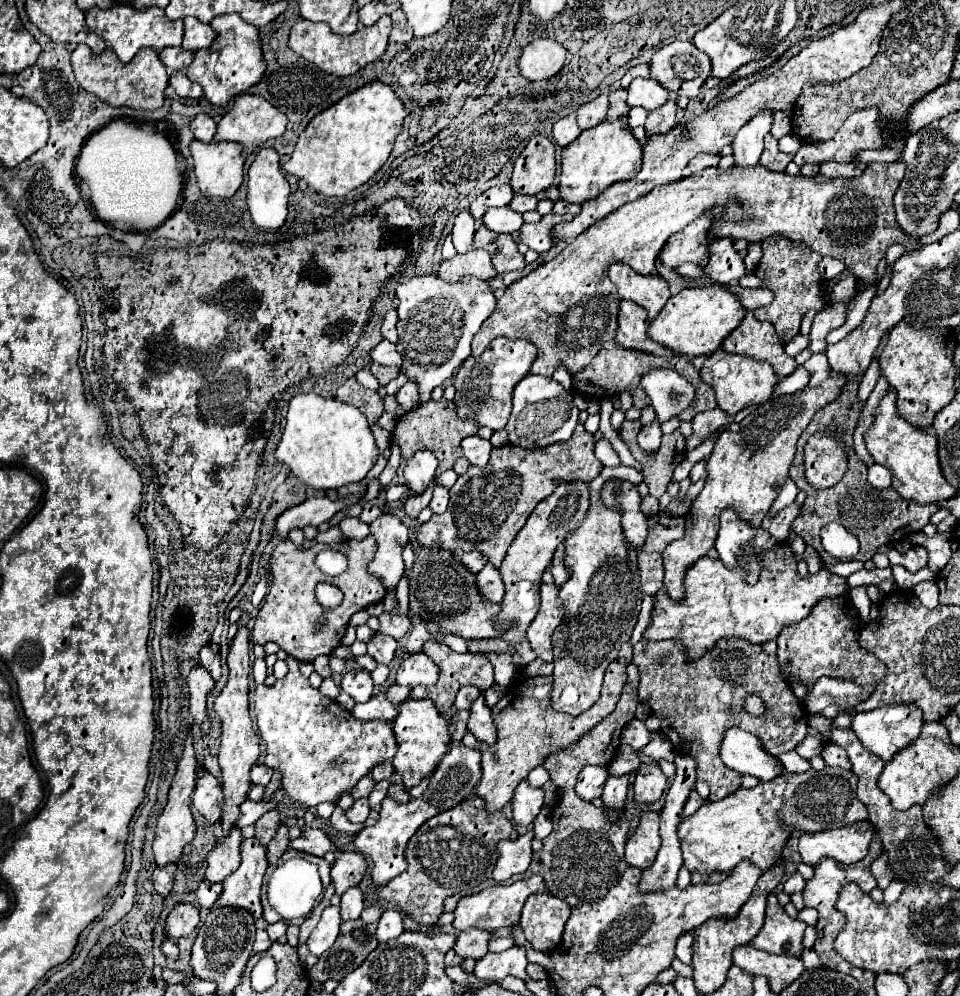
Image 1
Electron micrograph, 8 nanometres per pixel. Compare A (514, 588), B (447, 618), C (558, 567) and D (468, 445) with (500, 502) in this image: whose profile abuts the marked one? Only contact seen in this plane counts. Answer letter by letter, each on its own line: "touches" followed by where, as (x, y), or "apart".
A: touches (533, 510)
B: touches (440, 548)
C: apart
D: touches (487, 462)

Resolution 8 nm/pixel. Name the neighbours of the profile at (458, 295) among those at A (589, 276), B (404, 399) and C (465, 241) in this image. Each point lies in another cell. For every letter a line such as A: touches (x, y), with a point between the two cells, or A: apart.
A: touches (473, 338)
B: touches (414, 383)
C: apart

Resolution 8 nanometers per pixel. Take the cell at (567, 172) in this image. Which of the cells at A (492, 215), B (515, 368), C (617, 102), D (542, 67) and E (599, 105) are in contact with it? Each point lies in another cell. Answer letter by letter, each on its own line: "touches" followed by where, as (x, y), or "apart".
A: apart
B: apart
C: touches (615, 120)
D: apart
E: touches (595, 125)

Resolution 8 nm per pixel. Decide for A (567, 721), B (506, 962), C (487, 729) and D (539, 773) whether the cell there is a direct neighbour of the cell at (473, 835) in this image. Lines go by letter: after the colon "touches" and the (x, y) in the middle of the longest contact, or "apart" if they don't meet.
A: touches (485, 804)
B: apart
C: apart
D: apart

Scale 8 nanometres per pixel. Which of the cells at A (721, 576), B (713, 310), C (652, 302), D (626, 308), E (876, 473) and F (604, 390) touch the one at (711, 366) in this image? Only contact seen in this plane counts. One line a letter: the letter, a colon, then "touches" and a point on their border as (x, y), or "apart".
A: apart
B: touches (713, 352)
C: apart
D: apart
E: apart
F: touches (709, 385)

